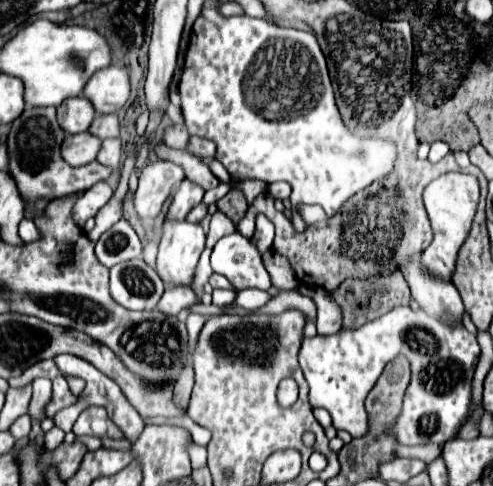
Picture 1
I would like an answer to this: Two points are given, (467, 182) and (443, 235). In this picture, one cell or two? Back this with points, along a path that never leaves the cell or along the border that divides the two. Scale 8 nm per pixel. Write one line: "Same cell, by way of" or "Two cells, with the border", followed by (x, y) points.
Same cell, by way of (459, 210)

